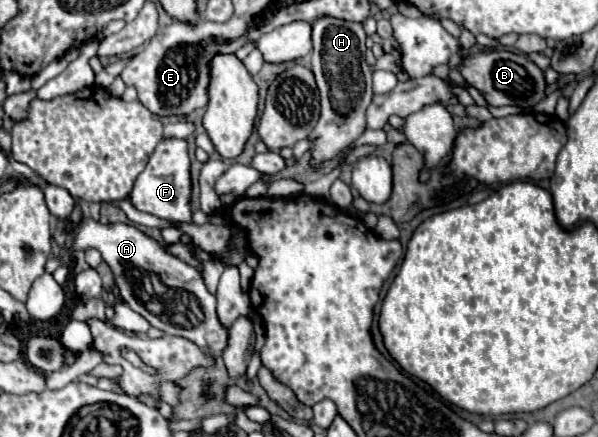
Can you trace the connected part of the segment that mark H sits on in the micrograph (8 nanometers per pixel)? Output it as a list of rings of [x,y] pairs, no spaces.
[[[317,18],[317,22],[311,22],[311,28],[313,74],[321,92],[321,118],[309,138],[313,140],[313,164],[321,164],[345,150],[365,130],[365,110],[373,98],[373,72],[363,56],[367,52],[367,34],[361,22]]]

